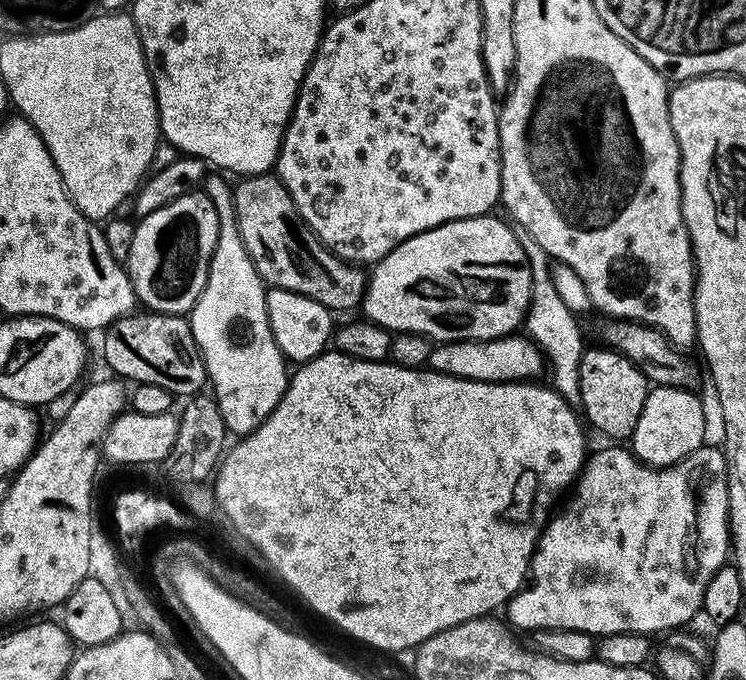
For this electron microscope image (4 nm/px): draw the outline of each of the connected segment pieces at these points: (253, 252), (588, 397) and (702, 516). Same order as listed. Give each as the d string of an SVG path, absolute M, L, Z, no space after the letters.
M275 174L246 176L239 182L241 184L232 189L238 234L242 234L242 242L265 285L314 298L336 314L359 309L366 287L365 269L335 256L309 230L280 177Z
M585 347L581 355L579 407L583 419L589 425L592 423L602 435L609 436L612 439L609 441L628 442L634 434L634 426L638 426L638 417L642 415L642 406L650 391L650 381L638 366L634 366L634 362L630 362L630 358L610 347L599 347Z
M608 446L612 448L600 448L591 453L585 459L584 467L580 469L571 493L572 501L549 519L544 525L544 533L536 543L536 549L532 555L530 565L530 579L526 586L536 588L521 588L516 593L520 604L509 600L506 605L506 620L513 629L532 628L531 630L547 630L549 628L573 628L579 632L588 632L594 638L618 634L619 632L652 632L667 633L669 630L680 630L685 627L687 620L692 620L704 607L704 587L718 569L725 567L730 556L730 533L728 530L728 495L726 494L726 462L723 451L719 447L708 448L701 446L695 448L684 460L671 464L668 468L654 468L644 464L632 455L624 446Z

